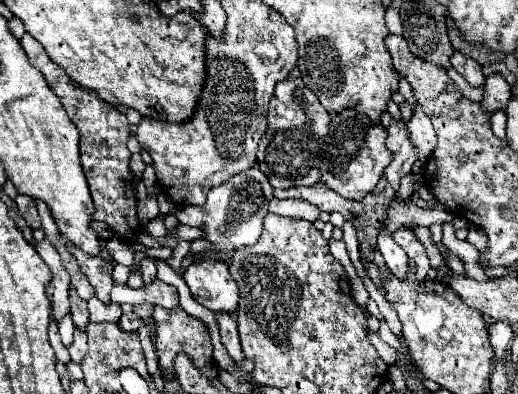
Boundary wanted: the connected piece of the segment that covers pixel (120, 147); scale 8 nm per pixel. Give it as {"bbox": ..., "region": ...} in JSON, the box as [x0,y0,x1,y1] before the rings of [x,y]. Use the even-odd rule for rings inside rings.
{"bbox":[21,34,141,238],"region":[[[25,34],[21,38],[21,46],[25,50],[25,54],[29,56],[31,64],[35,68],[41,70],[41,74],[45,76],[45,82],[49,84],[49,88],[59,96],[63,108],[67,110],[67,116],[71,118],[71,122],[79,128],[81,134],[81,144],[79,144],[79,152],[81,152],[81,166],[85,172],[85,178],[89,182],[89,190],[91,190],[91,198],[95,204],[95,212],[91,214],[93,220],[105,222],[113,234],[117,236],[125,236],[125,238],[133,238],[141,232],[141,222],[137,218],[137,198],[133,192],[133,176],[129,170],[129,162],[131,162],[131,152],[127,148],[127,136],[129,136],[129,120],[125,114],[121,114],[119,110],[115,110],[113,104],[105,102],[99,98],[97,92],[91,92],[87,88],[81,88],[79,84],[75,84],[49,56],[47,52],[41,48],[41,44],[31,36]]]}

